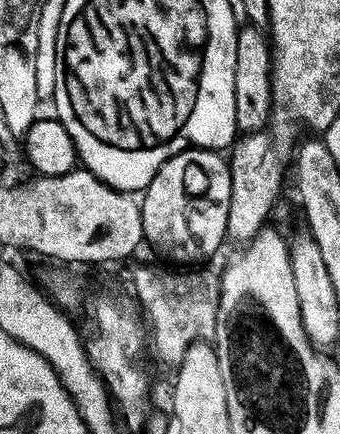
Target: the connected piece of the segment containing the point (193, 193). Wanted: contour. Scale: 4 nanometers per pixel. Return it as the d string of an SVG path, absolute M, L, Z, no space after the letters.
M185 149L172 156L155 173L140 199L145 242L176 265L210 258L227 238L231 194L228 163L219 152Z

